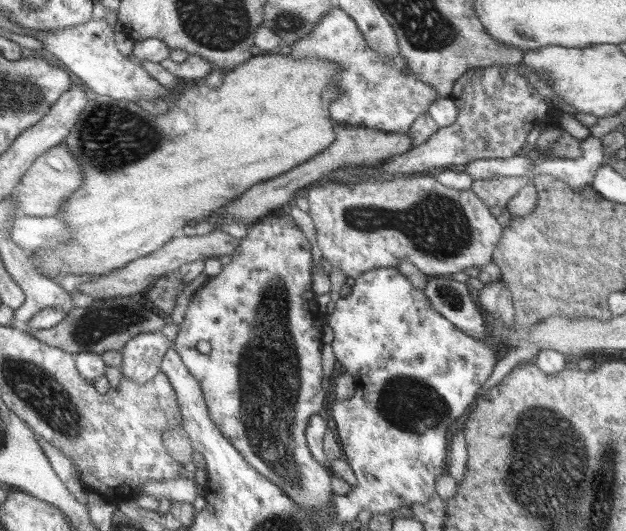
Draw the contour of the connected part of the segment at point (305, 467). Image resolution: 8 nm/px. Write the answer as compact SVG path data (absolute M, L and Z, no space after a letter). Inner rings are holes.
M287 208L279 209L264 216L260 221L253 223L248 228L248 235L240 240L236 246L234 254L230 257L232 260L223 263L223 271L216 276L211 276L208 282L200 290L193 290L193 296L184 315L184 322L180 326L175 338L173 338L173 348L178 352L179 357L186 365L189 373L197 379L200 390L202 391L206 408L211 421L218 427L218 430L237 448L256 471L263 473L269 480L283 489L296 504L311 511L312 509L322 509L330 495L332 495L331 478L334 476L329 468L324 467L319 460L312 455L311 449L307 444L306 430L310 426L313 415L318 415L324 407L326 401L326 391L322 389L322 363L320 363L320 347L322 347L322 313L316 307L314 291L312 291L312 245L304 237L304 233L298 228L296 221L292 218ZM206 341L210 345L209 353L201 353L198 350L198 343Z

